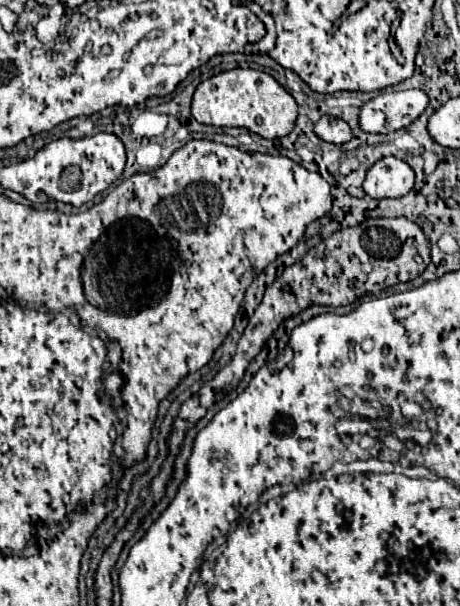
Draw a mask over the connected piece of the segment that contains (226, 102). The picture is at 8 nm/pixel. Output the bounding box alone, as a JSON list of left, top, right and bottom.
[191,67,297,139]

